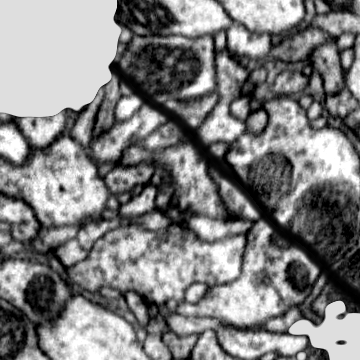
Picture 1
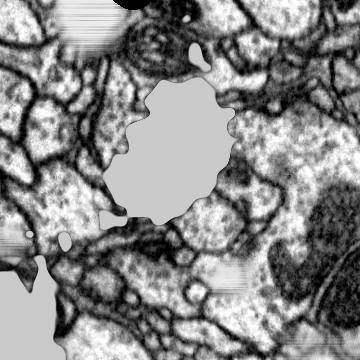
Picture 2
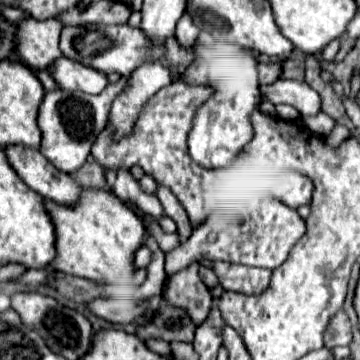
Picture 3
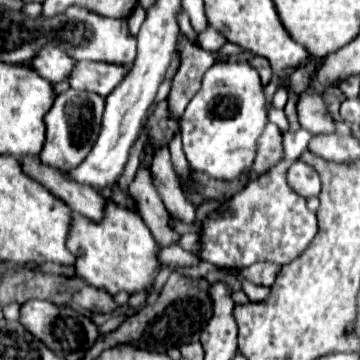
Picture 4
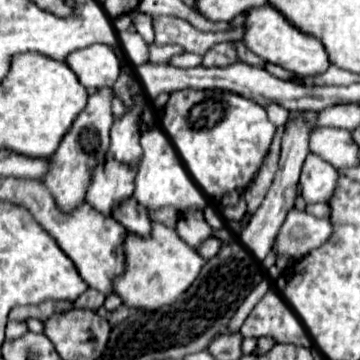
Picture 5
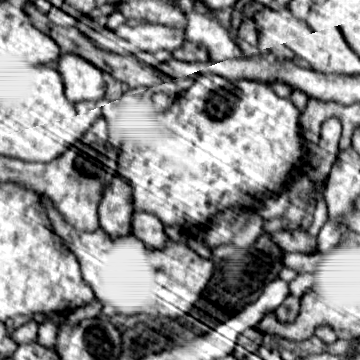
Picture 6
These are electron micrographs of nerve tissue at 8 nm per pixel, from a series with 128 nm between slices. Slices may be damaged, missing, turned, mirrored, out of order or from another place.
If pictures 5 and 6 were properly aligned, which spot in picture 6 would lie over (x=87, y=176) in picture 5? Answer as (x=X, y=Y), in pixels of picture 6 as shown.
(x=89, y=180)

